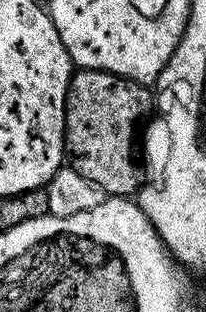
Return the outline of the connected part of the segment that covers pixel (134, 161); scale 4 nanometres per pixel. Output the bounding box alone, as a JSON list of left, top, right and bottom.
[63,68,153,198]

